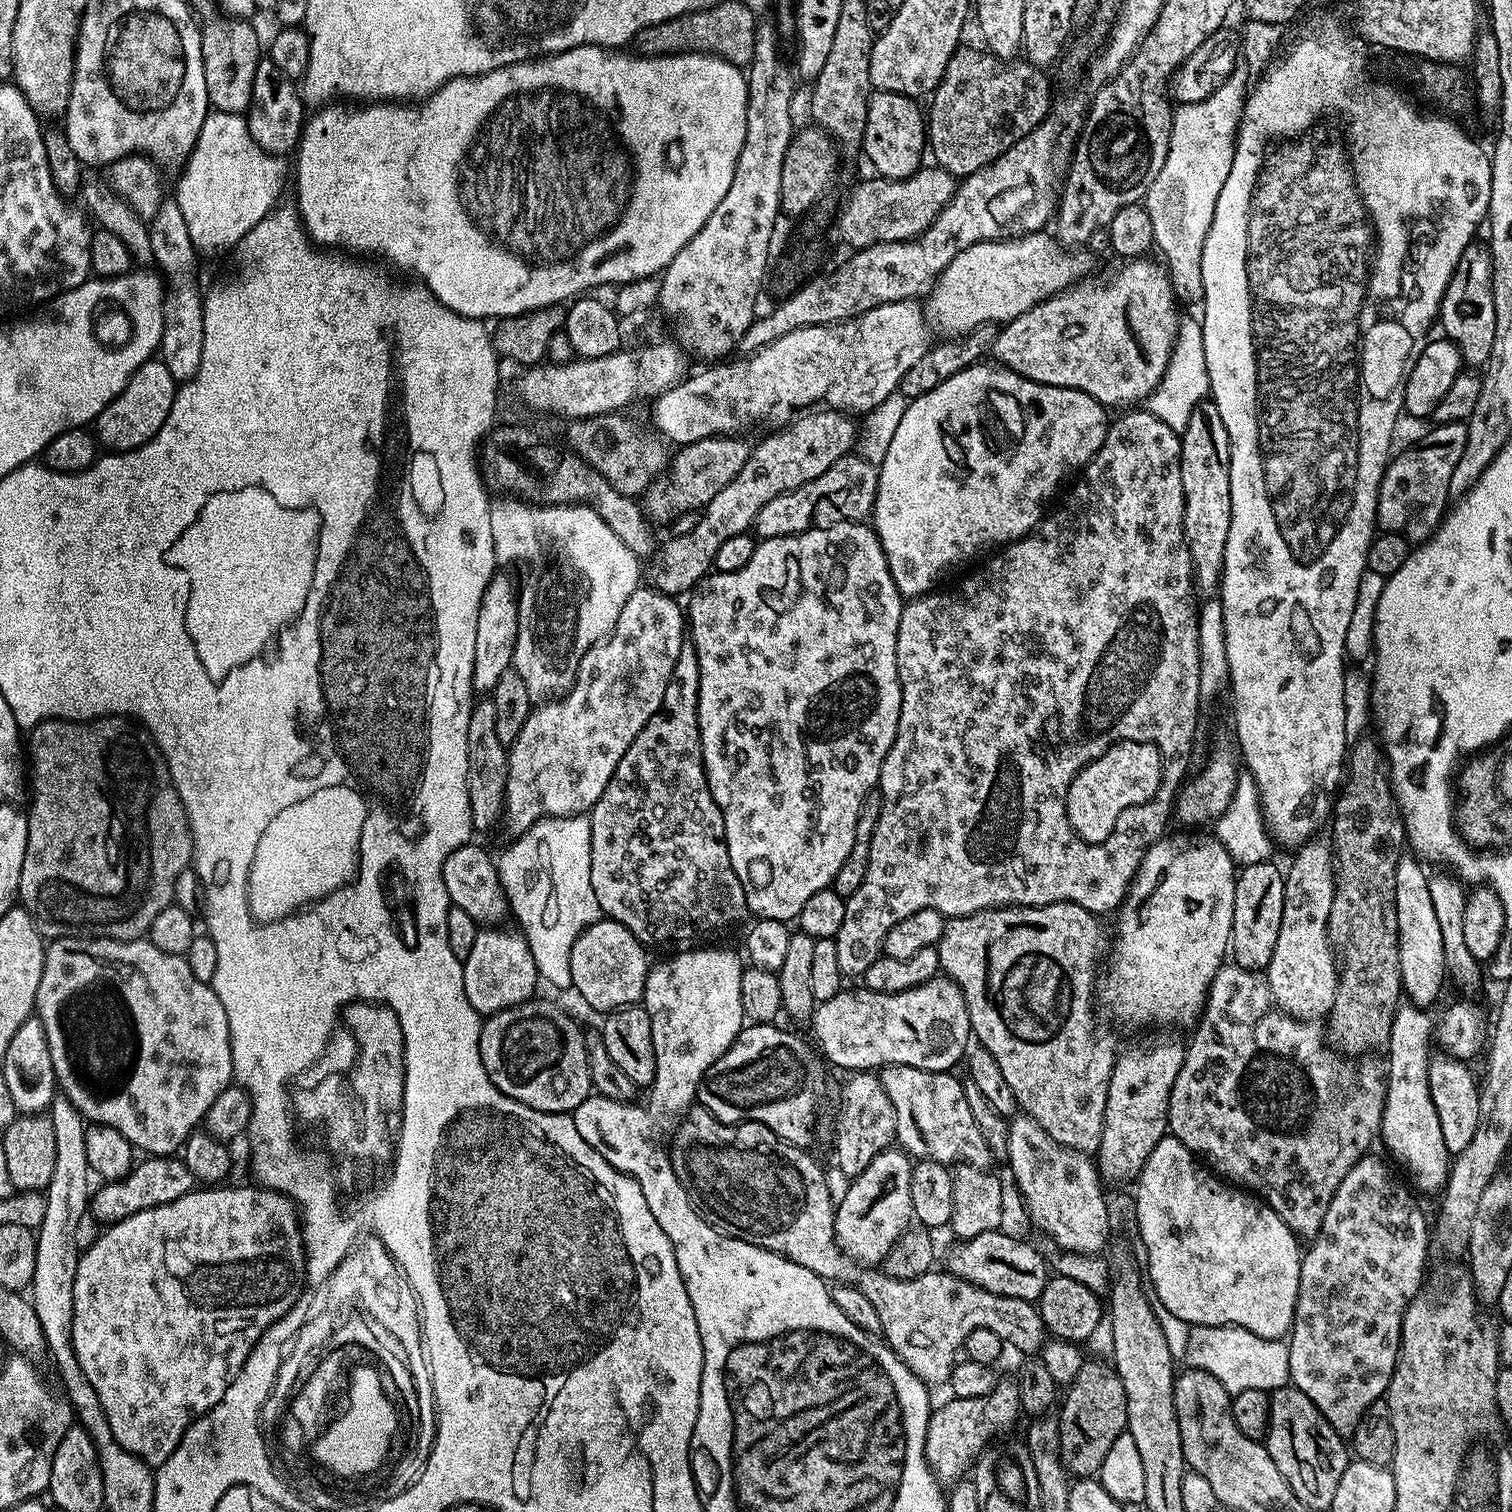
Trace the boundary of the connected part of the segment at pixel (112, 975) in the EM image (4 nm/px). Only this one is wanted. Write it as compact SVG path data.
M61 935L53 944L51 941L44 950L42 982L38 982L34 1016L42 1022L42 1030L46 1030L46 1042L50 1046L50 1062L54 1062L56 1083L84 1115L85 1121L110 1125L131 1142L133 1149L140 1151L141 1148L148 1156L179 1153L189 1136L201 1127L204 1115L210 1110L210 1106L214 1106L214 1098L218 1098L218 1094L222 1094L222 1090L233 1083L230 1022L226 1018L226 1010L222 1010L222 1002L218 1002L218 994L214 994L211 984L198 982L198 978L194 978L184 956L166 954L166 950L158 950L158 946L154 946L146 938L105 940Z

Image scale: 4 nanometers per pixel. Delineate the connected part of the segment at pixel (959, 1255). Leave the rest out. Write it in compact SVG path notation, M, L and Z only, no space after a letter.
M1004 1230L978 1234L974 1238L957 1243L957 1248L948 1256L947 1271L952 1275L970 1282L974 1286L982 1286L990 1294L1002 1294L1010 1298L1022 1298L1033 1302L1039 1301L1042 1290L1046 1286L1050 1269L1044 1257L1036 1251L1031 1243L1015 1240L1007 1236Z

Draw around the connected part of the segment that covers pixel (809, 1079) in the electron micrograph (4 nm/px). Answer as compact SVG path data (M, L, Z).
M749 1023L741 1028L736 1035L736 1043L730 1046L730 1050L726 1050L726 1054L722 1054L722 1058L718 1058L718 1062L714 1062L714 1066L708 1068L700 1082L698 1100L723 1124L765 1124L778 1139L785 1140L787 1144L794 1144L797 1148L807 1149L812 1140L812 1127L816 1124L820 1091L824 1088L825 1065L817 1049L807 1039L804 1041L792 1032L776 1027L775 1023Z

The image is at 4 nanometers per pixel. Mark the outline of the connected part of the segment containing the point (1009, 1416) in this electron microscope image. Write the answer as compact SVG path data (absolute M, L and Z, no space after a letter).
M1001 1379L995 1390L982 1398L948 1398L940 1409L928 1418L926 1458L932 1473L941 1482L955 1482L965 1475L980 1458L980 1453L993 1443L992 1436L1004 1432L1021 1415L1019 1394L1011 1379Z

